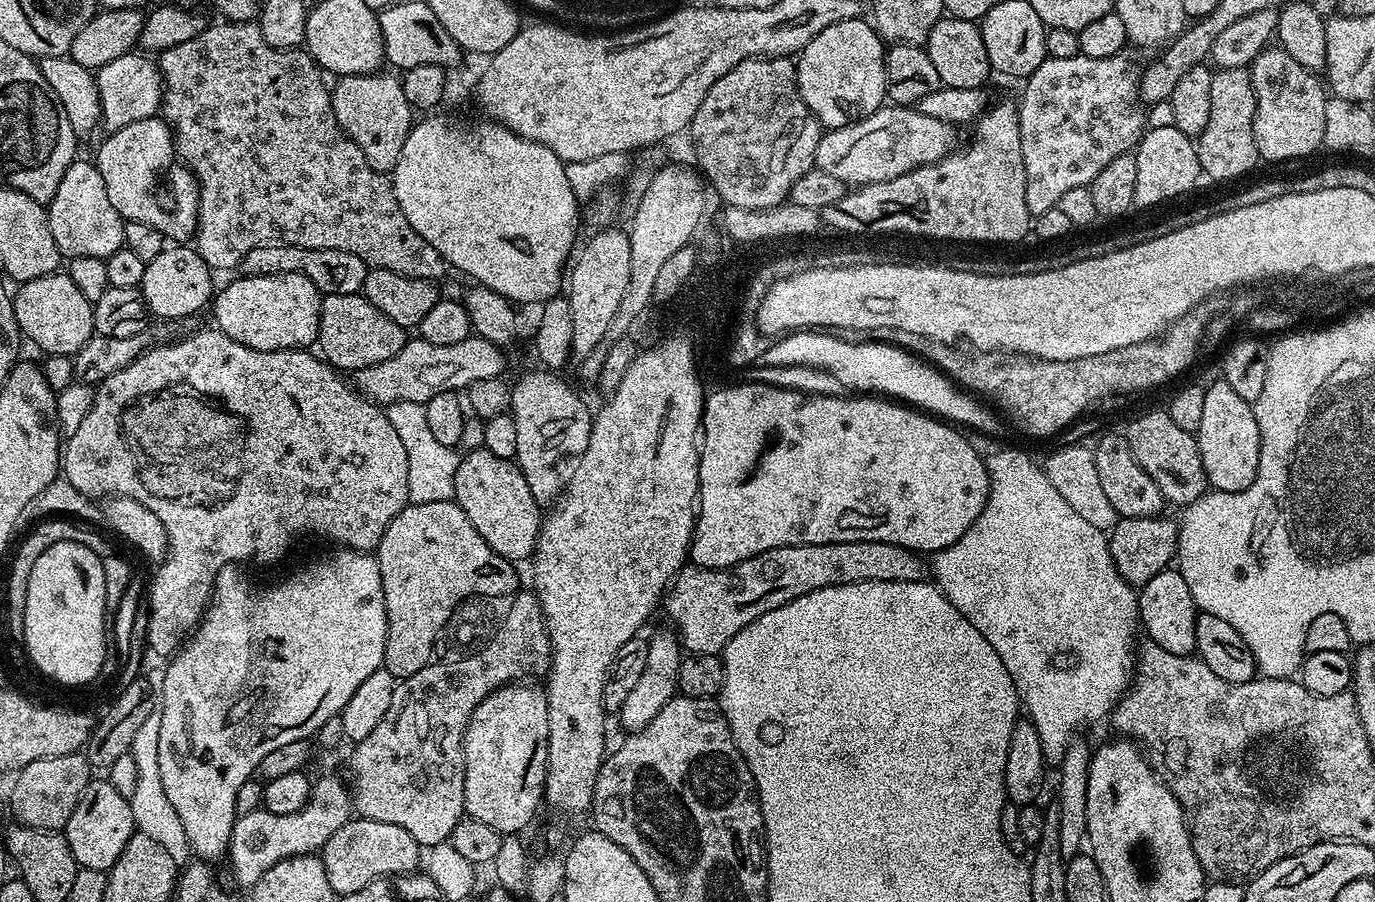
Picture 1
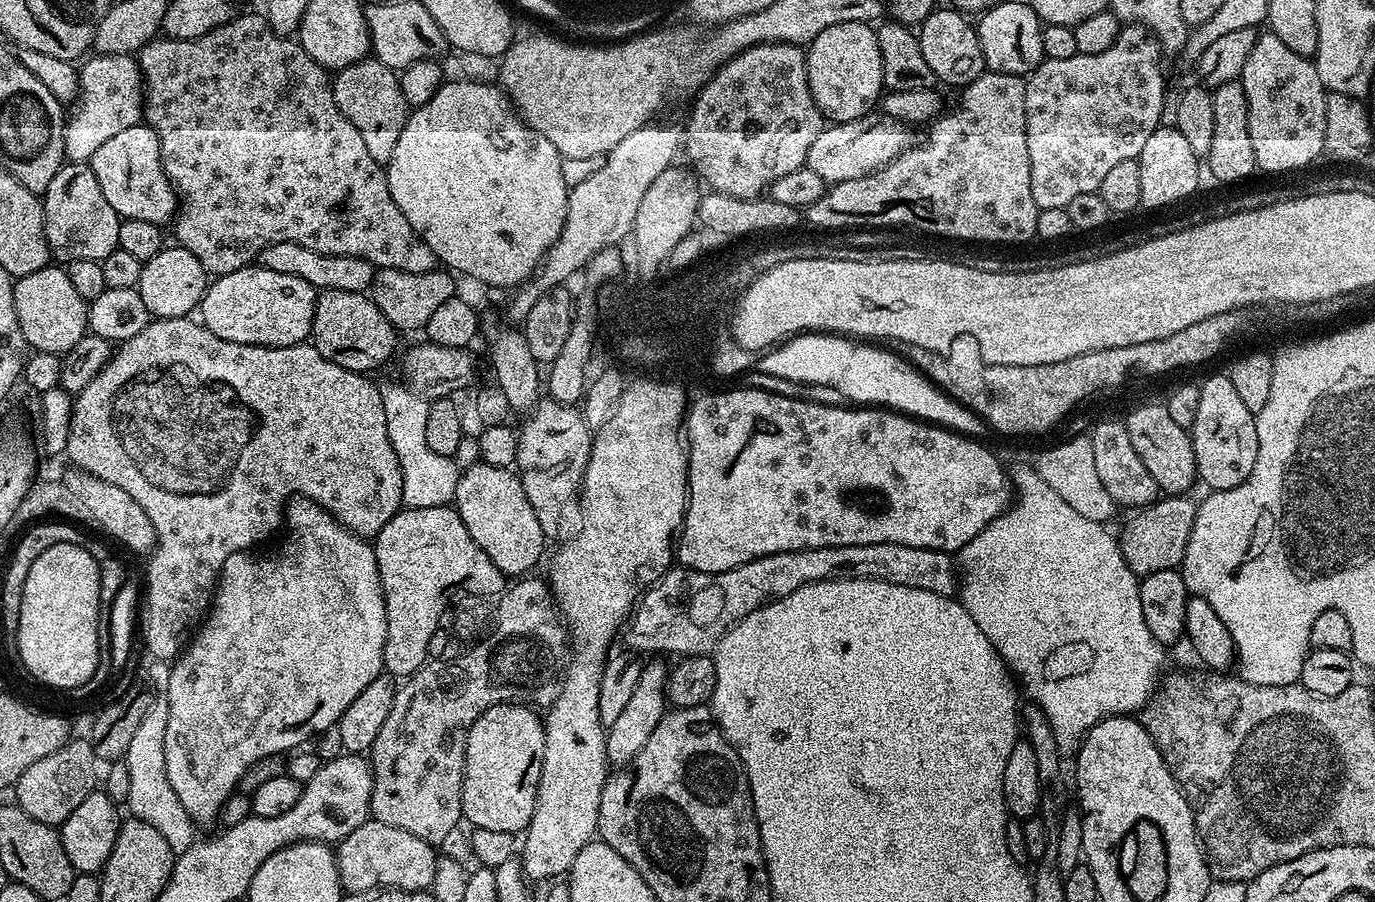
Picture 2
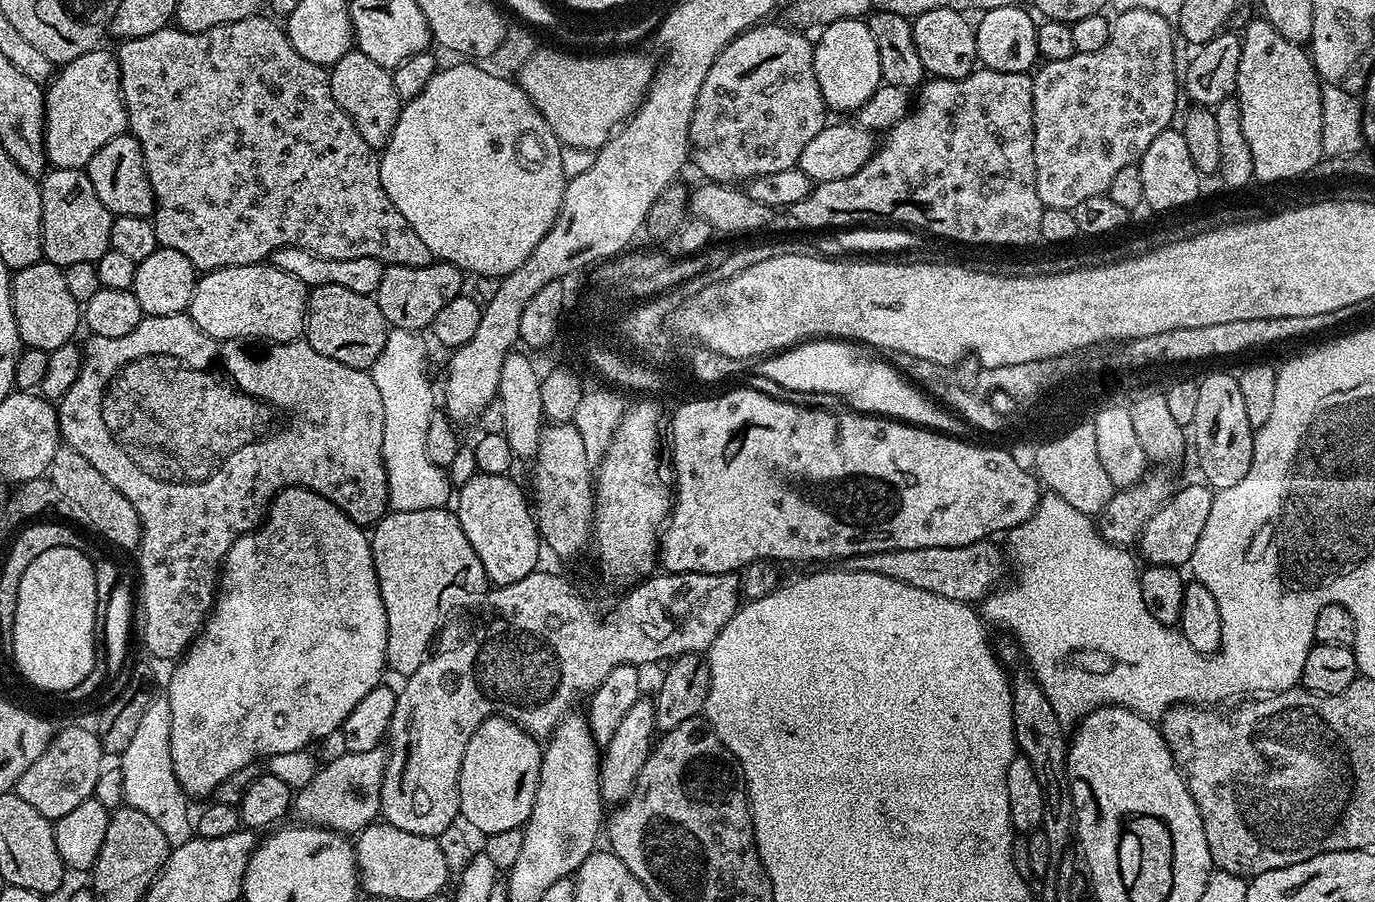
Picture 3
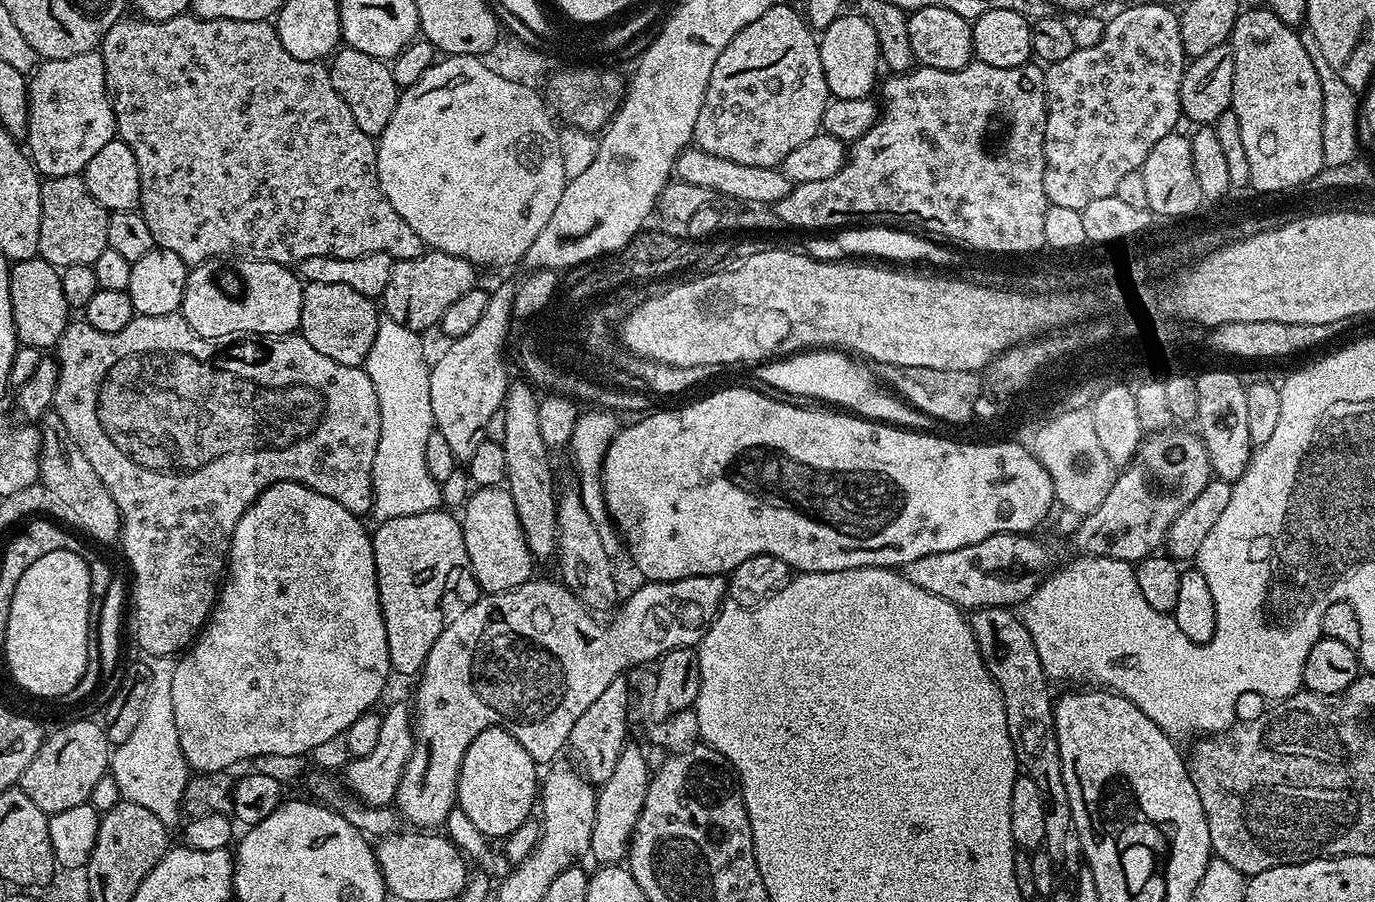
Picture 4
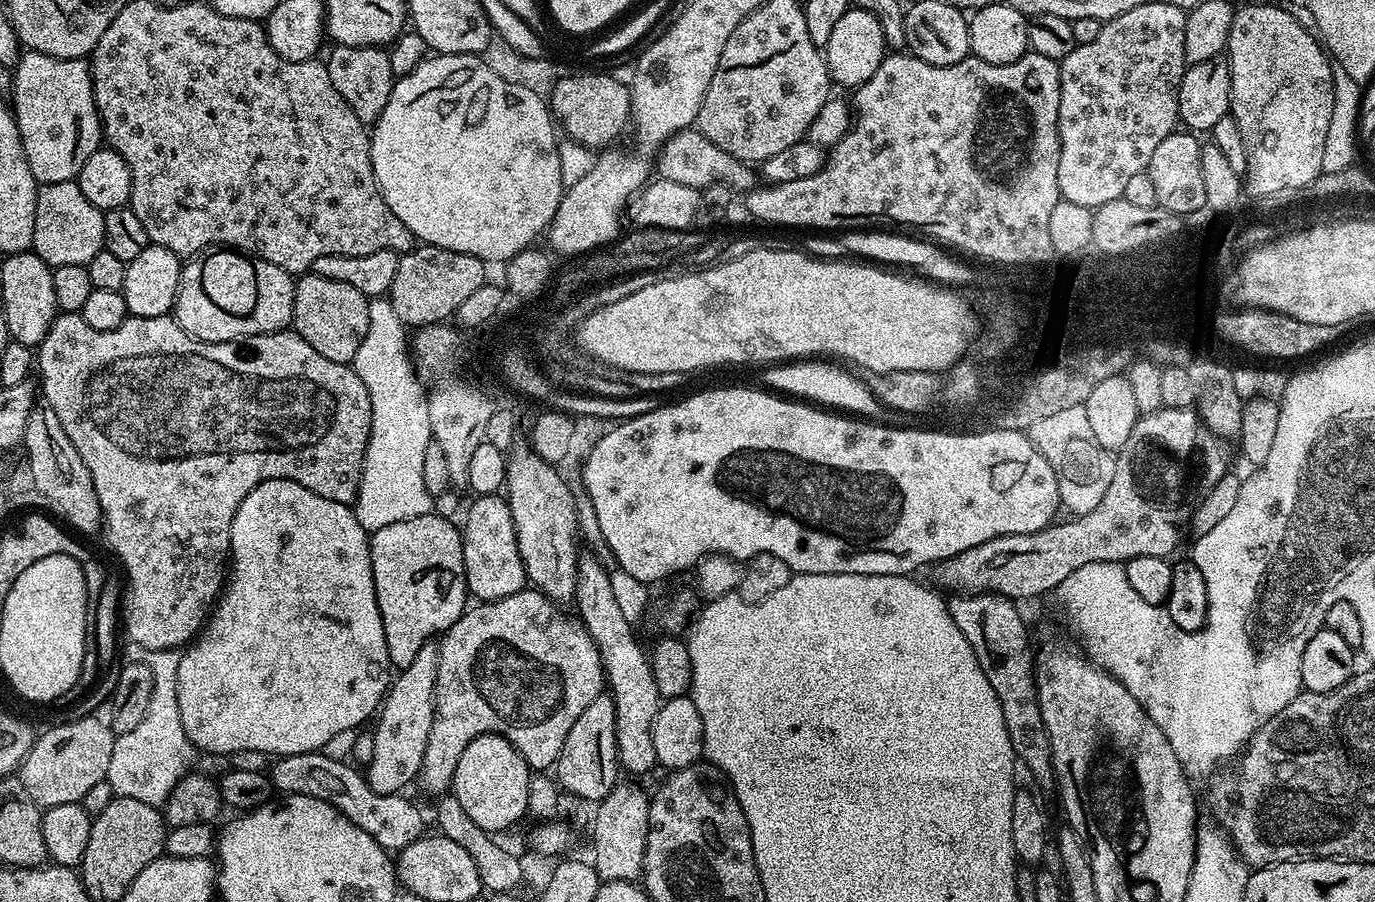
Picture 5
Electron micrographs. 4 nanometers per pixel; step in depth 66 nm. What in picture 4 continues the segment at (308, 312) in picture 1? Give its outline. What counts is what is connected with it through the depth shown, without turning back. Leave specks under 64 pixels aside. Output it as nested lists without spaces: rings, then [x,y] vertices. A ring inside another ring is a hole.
[[[236,258],[231,262],[221,262],[215,259],[197,264],[189,271],[180,312],[202,338],[222,340],[241,336],[291,336],[300,327],[303,297],[304,284],[291,267],[269,260]]]

